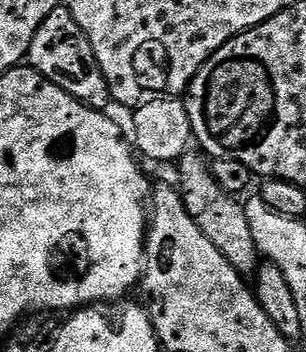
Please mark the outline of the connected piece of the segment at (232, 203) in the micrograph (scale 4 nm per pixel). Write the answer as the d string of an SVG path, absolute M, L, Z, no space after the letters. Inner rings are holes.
M189 150L180 157L178 167L180 167L180 184L178 191L190 218L198 225L198 230L222 250L222 258L234 266L234 270L241 274L255 273L262 257L260 251L256 249L254 234L250 234L250 222L246 218L241 201L233 193L222 190L214 178L209 161L205 159L199 151Z

